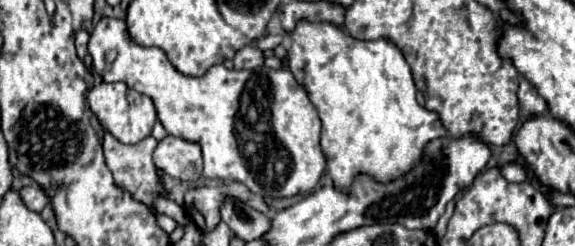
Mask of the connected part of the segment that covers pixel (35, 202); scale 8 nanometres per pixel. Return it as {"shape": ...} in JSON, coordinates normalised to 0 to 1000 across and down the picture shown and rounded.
{"shape":[[[45,756],[35,772],[35,797],[38,797],[42,829],[59,862],[73,862],[77,837],[83,829],[83,797],[77,789],[77,772],[70,756]]]}

